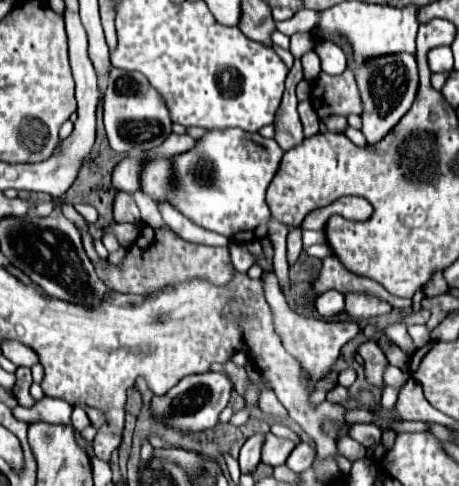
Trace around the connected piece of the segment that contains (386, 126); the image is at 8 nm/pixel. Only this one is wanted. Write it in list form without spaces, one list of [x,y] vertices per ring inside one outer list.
[[[315,27],[315,35],[321,41],[329,41],[329,43],[339,45],[345,51],[347,67],[355,73],[357,87],[361,91],[361,101],[363,101],[363,113],[361,113],[363,127],[361,129],[363,129],[363,135],[365,135],[367,143],[371,143],[371,145],[381,141],[397,125],[397,121],[409,111],[409,107],[415,101],[415,93],[417,93],[417,87],[419,87],[415,55],[395,53],[395,55],[373,57],[373,59],[367,59],[363,63],[357,63],[347,37],[343,37],[341,33],[323,33],[319,27]]]

